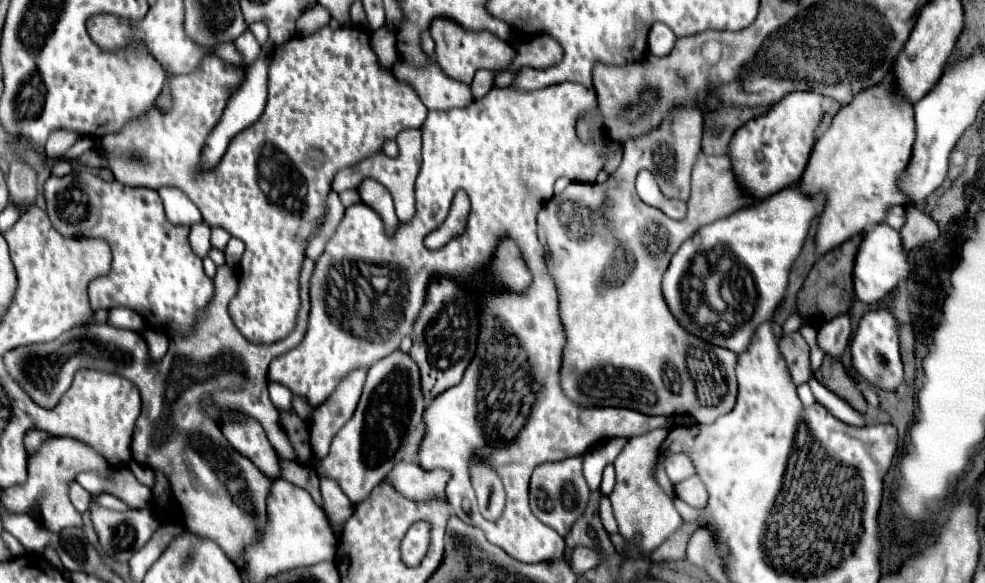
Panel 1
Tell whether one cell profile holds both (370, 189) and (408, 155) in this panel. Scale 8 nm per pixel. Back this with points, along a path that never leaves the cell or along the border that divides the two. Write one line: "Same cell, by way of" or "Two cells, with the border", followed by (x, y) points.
Two cells, with the border (358, 188), (361, 181), (367, 177), (371, 177), (385, 185), (392, 193), (399, 221)

